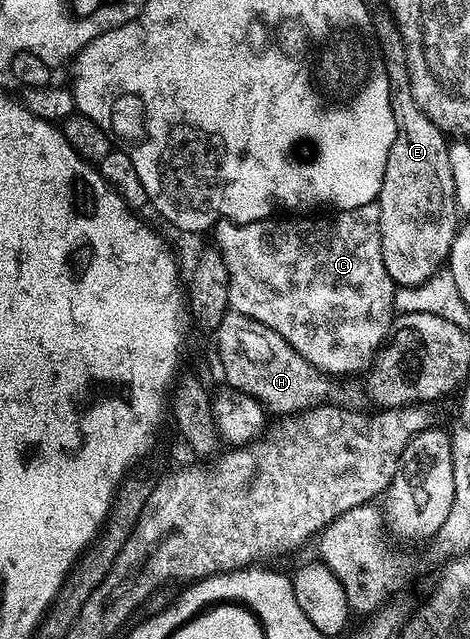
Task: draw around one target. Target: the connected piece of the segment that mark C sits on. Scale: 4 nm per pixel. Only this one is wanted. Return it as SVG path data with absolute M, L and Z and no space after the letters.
M376 201L367 203L363 207L355 207L354 209L342 209L338 215L329 215L333 217L321 217L316 221L316 216L313 215L301 215L298 221L277 221L278 219L266 219L264 221L252 221L251 223L243 223L242 225L236 225L234 221L218 221L215 226L215 244L220 249L223 259L227 263L227 275L229 276L229 307L232 312L243 315L244 317L250 317L255 319L259 323L263 323L263 327L271 327L271 331L275 331L275 335L283 335L283 339L287 339L287 343L291 343L291 347L295 347L295 351L299 351L299 355L303 355L303 359L307 359L315 367L322 369L324 373L330 375L361 375L366 372L374 364L375 358L382 345L385 344L390 329L393 327L395 320L395 310L393 307L393 295L395 292L395 286L391 275L387 275L387 267L383 263L383 247L381 246L381 232L379 231L379 207Z

